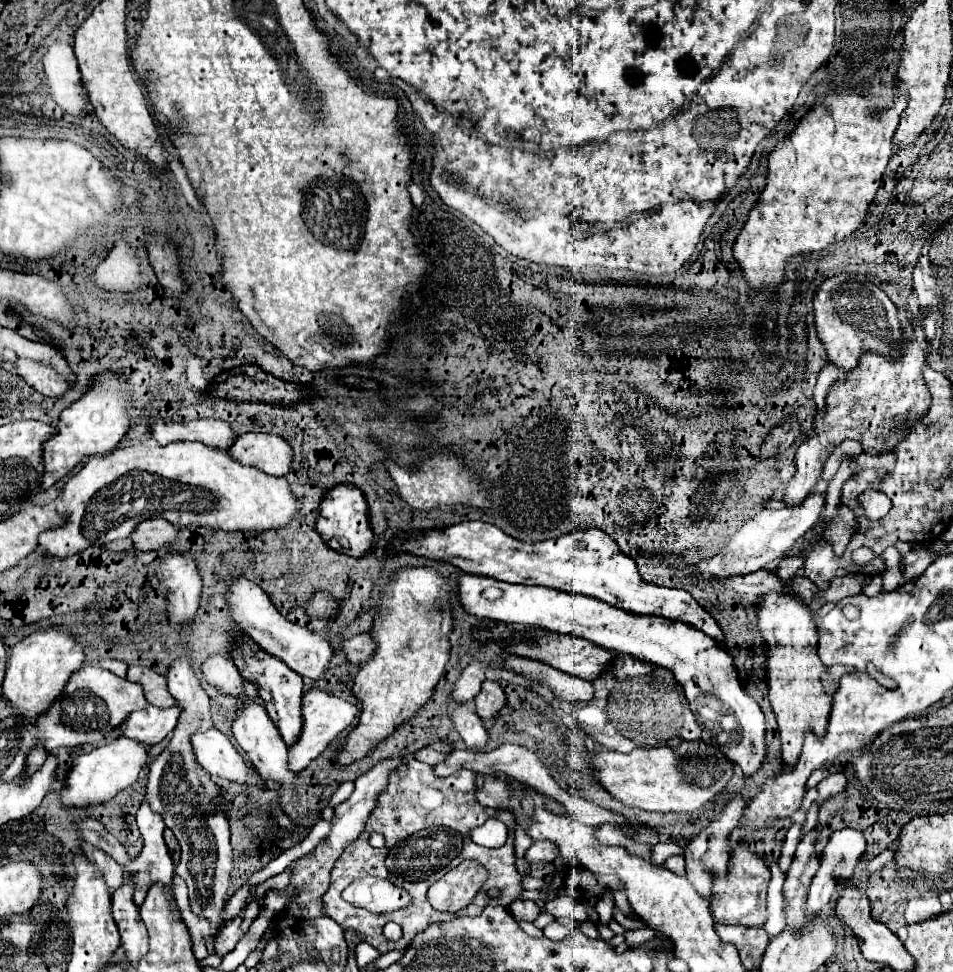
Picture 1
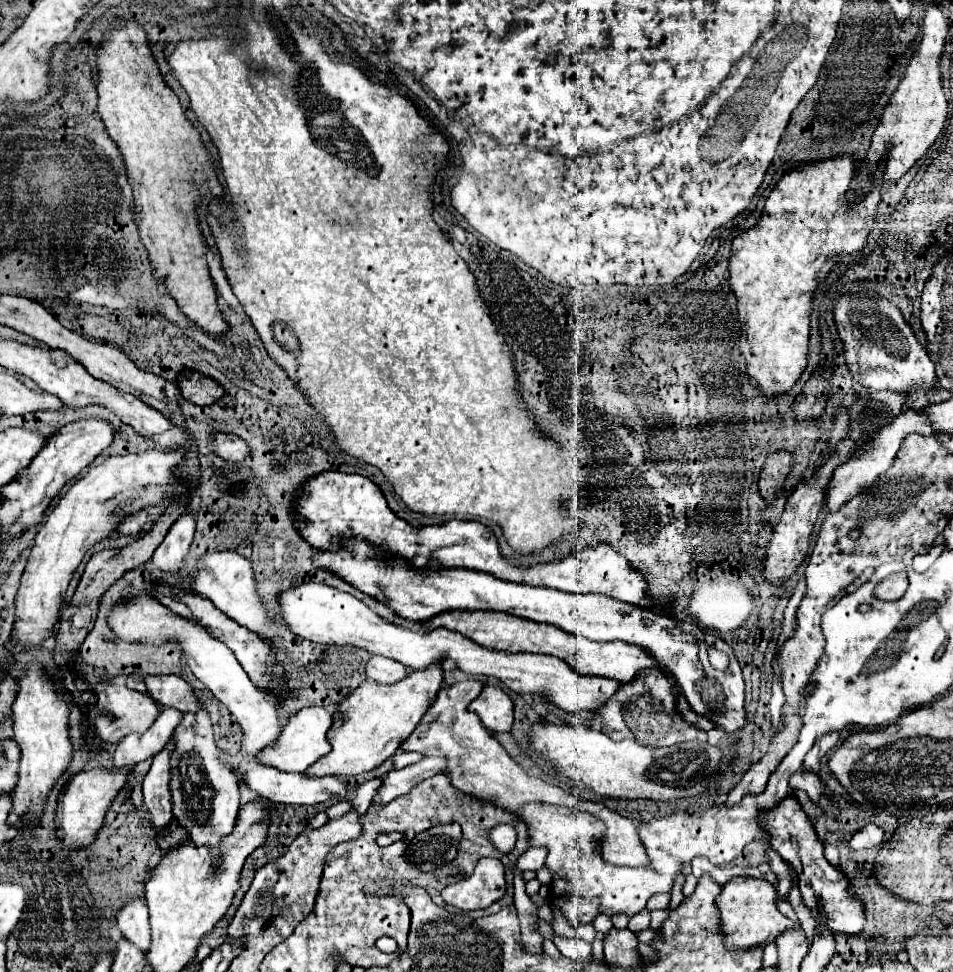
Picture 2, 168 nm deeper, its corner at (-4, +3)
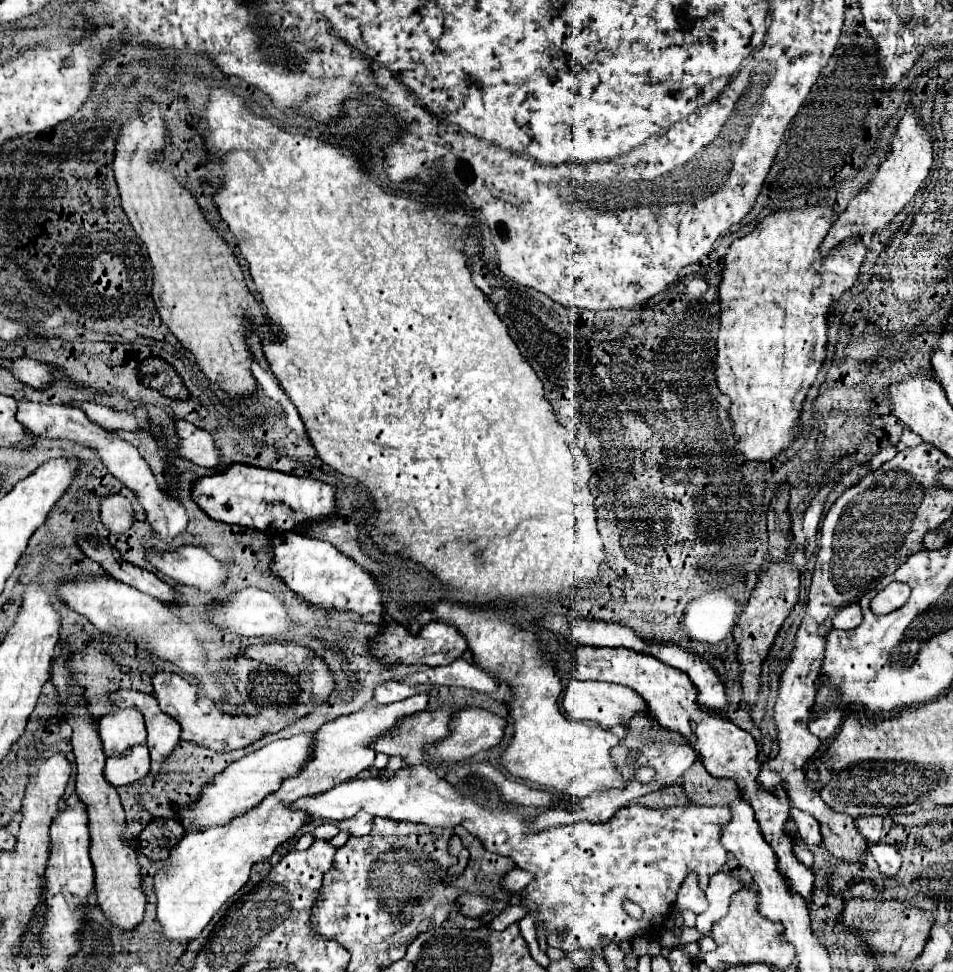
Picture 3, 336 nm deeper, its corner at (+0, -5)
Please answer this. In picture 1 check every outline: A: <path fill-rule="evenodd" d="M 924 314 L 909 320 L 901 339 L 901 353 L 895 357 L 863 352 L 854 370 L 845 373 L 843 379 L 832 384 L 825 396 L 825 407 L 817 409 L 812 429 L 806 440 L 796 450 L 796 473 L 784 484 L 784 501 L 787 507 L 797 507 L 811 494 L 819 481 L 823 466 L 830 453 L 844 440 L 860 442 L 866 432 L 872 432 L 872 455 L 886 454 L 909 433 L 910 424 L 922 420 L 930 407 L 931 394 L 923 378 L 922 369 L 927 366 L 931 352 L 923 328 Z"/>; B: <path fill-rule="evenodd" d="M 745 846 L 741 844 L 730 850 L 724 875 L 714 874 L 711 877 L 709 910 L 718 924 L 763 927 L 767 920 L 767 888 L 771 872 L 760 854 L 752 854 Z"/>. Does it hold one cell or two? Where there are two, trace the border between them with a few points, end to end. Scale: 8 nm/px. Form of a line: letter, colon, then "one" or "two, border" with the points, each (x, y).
A: one
B: one

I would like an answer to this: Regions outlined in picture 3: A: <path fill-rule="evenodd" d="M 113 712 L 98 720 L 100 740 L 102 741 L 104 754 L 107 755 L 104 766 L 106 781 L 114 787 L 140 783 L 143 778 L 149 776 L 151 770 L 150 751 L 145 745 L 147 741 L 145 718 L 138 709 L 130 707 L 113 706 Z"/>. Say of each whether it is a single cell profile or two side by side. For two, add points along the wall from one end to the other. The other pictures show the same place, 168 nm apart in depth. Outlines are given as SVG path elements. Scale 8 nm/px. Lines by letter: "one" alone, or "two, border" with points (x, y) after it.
A: two, border (144, 744), (133, 744), (122, 753), (107, 757)

